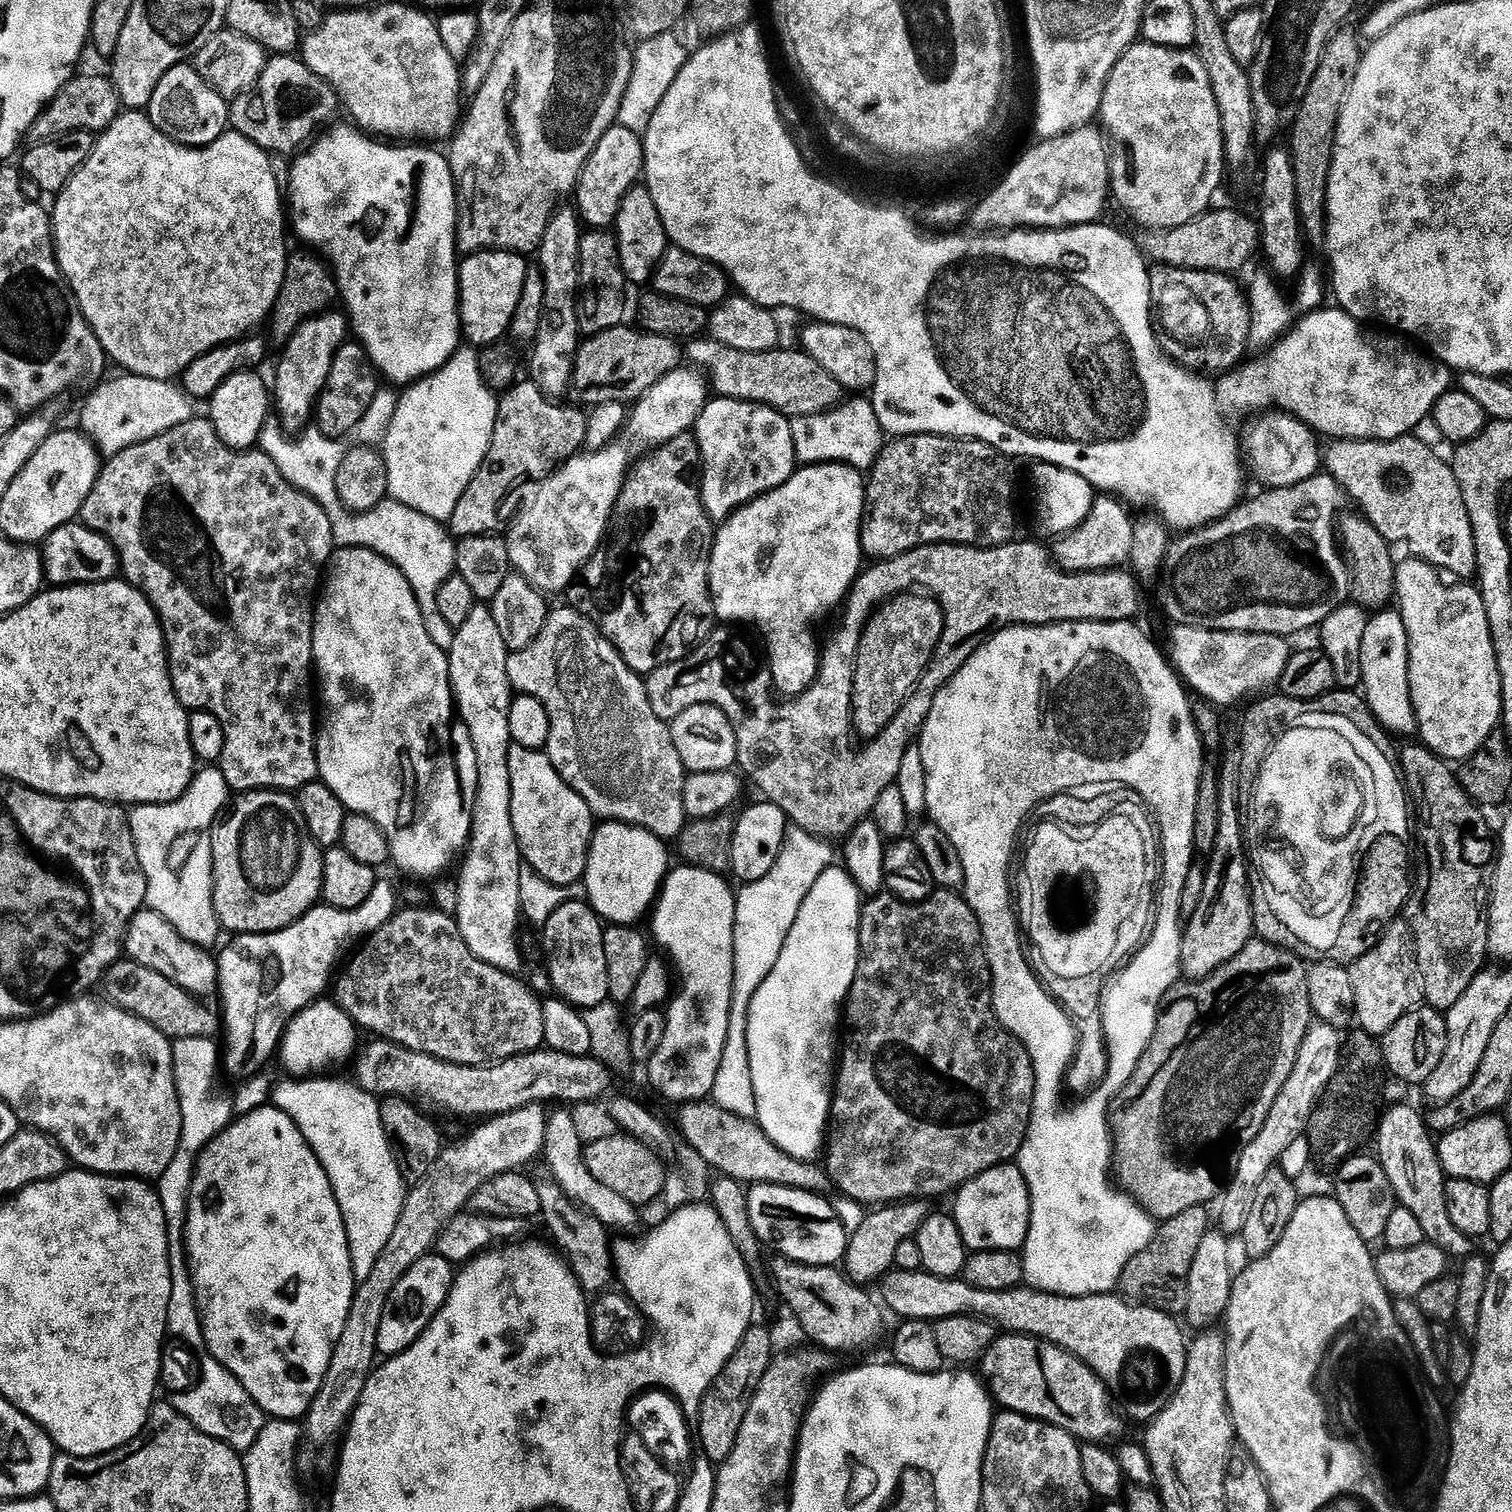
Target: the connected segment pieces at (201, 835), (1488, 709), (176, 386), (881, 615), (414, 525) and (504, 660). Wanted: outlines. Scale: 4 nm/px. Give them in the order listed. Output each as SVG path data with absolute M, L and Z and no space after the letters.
M201 767L192 785L177 800L169 804L137 804L128 816L140 869L146 878L145 905L162 914L186 942L205 950L215 949L216 939L222 936L212 897L212 829L229 800L230 789L219 767Z
M1411 554L1405 555L1403 564L1402 560L1402 596L1404 592L1404 608L1402 607L1402 615L1404 617L1404 625L1406 626L1406 634L1408 635L1408 645L1410 646L1410 686L1412 704L1415 706L1418 736L1421 743L1433 751L1436 755L1443 758L1447 762L1466 762L1480 749L1486 741L1499 729L1501 725L1503 712L1503 690L1502 690L1502 666L1505 664L1499 658L1496 643L1492 641L1492 627L1488 624L1488 609L1484 606L1484 598L1479 587L1468 585L1468 582L1452 582L1456 584L1447 584L1443 580L1445 577L1425 560Z
M131 374L119 375L113 380L105 379L80 412L79 427L105 457L117 456L130 446L158 438L174 430L174 426L182 426L187 420L193 419L194 401L184 393L179 383Z
M927 594L894 596L872 613L863 635L860 636L860 649L856 652L852 674L852 726L857 737L864 736L865 741L870 741L887 733L884 731L895 722L896 715L903 710L904 703L911 698L912 692L914 696L917 691L943 633L944 610L939 600Z
M335 486L328 488L326 507L333 545L365 548L386 558L404 575L406 582L410 582L410 590L414 590L414 598L422 610L426 630L433 634L453 631L450 622L442 618L442 610L438 610L438 590L442 590L442 586L456 571L457 541L441 521L426 518L426 514L418 514L418 510L410 510L410 506L391 498L374 506L374 510L353 513L338 498Z
M477 606L470 614L470 618L466 618L466 622L462 622L462 626L455 629L452 638L452 648L450 647L448 652L448 676L452 679L454 708L458 713L458 719L466 726L466 730L470 730L470 742L512 742L512 735L510 734L510 706L514 699L514 693L512 691L512 684L508 680L508 658L510 653L506 642L502 642L502 634L498 630L498 622L494 622L491 607Z

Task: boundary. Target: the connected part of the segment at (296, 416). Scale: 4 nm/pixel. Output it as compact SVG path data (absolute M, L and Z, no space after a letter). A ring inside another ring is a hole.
M329 310L320 316L310 318L294 330L287 344L283 345L280 365L276 368L276 384L274 380L274 416L281 428L289 434L297 434L307 424L314 420L316 404L320 400L322 390L326 386L326 378L330 378L330 366L334 366L334 354L338 354L340 347L349 339L350 324L343 311Z

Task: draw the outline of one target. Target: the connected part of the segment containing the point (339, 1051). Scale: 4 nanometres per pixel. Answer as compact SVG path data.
M320 998L289 1021L281 1037L278 1060L280 1056L287 1075L308 1078L346 1061L356 1050L358 1035L356 1024L333 999Z

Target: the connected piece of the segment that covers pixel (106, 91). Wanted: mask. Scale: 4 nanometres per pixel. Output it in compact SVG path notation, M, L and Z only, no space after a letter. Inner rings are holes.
M73 75L72 79L65 84L63 90L46 105L44 113L32 123L27 139L33 145L56 140L71 132L84 131L99 134L105 132L120 117L122 111L120 93L111 79L107 75L80 75Z

